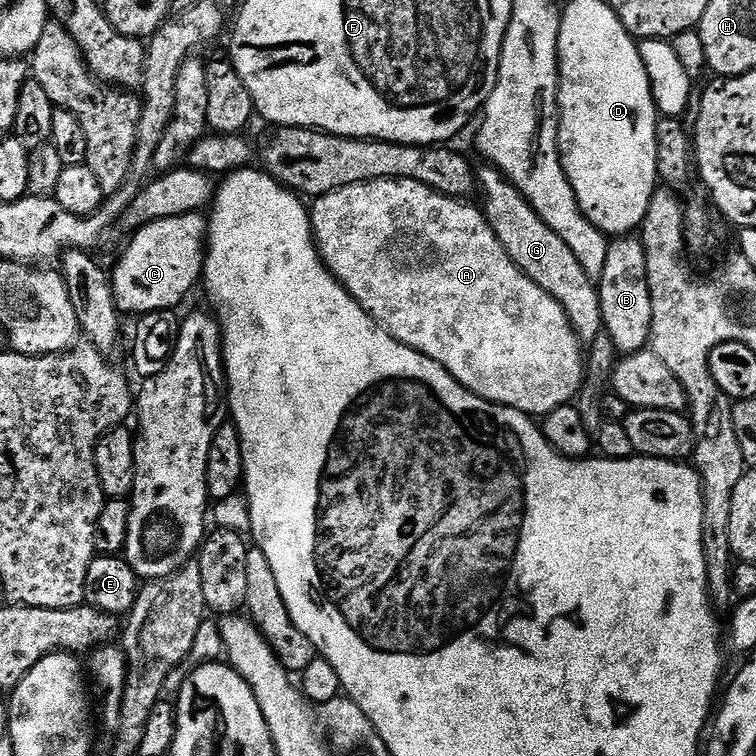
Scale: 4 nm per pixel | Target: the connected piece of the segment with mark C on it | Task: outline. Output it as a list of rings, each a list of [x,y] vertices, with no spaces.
[[[199,212],[182,214],[178,218],[162,218],[161,221],[150,222],[144,228],[139,228],[131,237],[132,241],[124,248],[116,269],[111,269],[112,290],[116,299],[116,307],[121,313],[136,312],[166,312],[179,309],[179,304],[192,292],[192,287],[199,285],[204,270],[206,255],[206,220]]]

